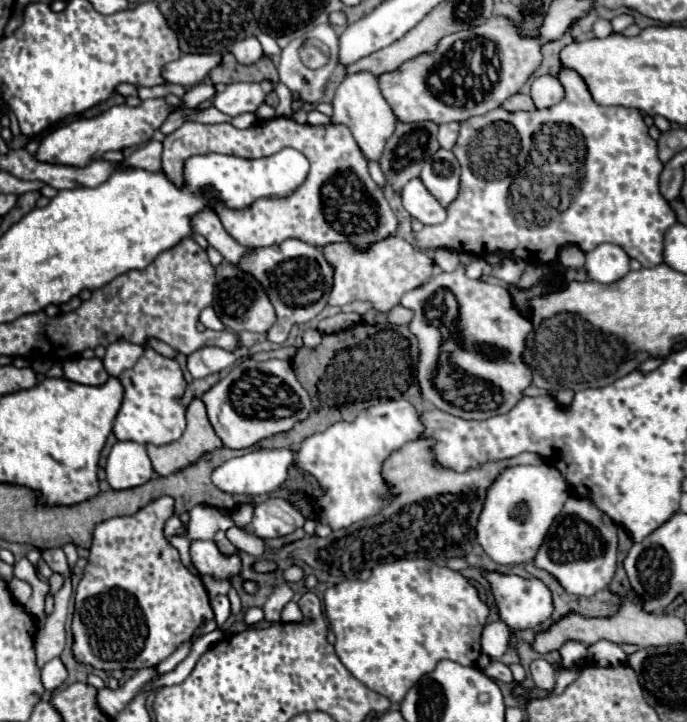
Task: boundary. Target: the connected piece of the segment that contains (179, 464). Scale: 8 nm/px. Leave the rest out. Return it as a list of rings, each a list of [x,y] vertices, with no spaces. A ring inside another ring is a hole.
[[[194,398],[186,410],[186,430],[180,440],[166,446],[148,444],[148,456],[158,476],[168,476],[194,464],[204,452],[220,448],[222,442],[212,430],[206,416],[206,406],[200,398]]]

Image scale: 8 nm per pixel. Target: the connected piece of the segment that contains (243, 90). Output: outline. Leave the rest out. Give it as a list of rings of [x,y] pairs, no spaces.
[[[274,82],[228,84],[224,92],[214,96],[212,106],[218,108],[226,116],[240,116],[244,112],[256,112],[256,108],[260,106],[260,102],[264,102],[270,90],[274,90]]]

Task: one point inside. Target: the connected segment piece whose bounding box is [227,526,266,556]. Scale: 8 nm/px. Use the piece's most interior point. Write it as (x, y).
(248, 543)

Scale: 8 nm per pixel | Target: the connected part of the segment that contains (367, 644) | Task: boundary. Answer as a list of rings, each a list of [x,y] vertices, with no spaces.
[[[416,558],[416,560],[396,560],[396,562],[386,562],[386,564],[380,564],[380,566],[374,566],[372,568],[372,576],[362,582],[362,580],[344,580],[332,588],[328,588],[324,592],[324,612],[330,620],[330,628],[334,630],[336,634],[336,652],[342,660],[342,664],[354,674],[354,678],[358,678],[364,686],[368,686],[370,690],[390,698],[390,702],[402,702],[406,692],[428,672],[432,672],[436,668],[436,664],[440,660],[454,660],[458,664],[464,664],[464,666],[474,666],[474,662],[480,658],[482,650],[480,650],[480,636],[482,636],[482,628],[486,626],[486,618],[488,618],[488,612],[490,608],[480,600],[476,588],[456,570],[450,570],[446,566],[438,566],[434,564],[432,560],[426,560],[426,558]]]

